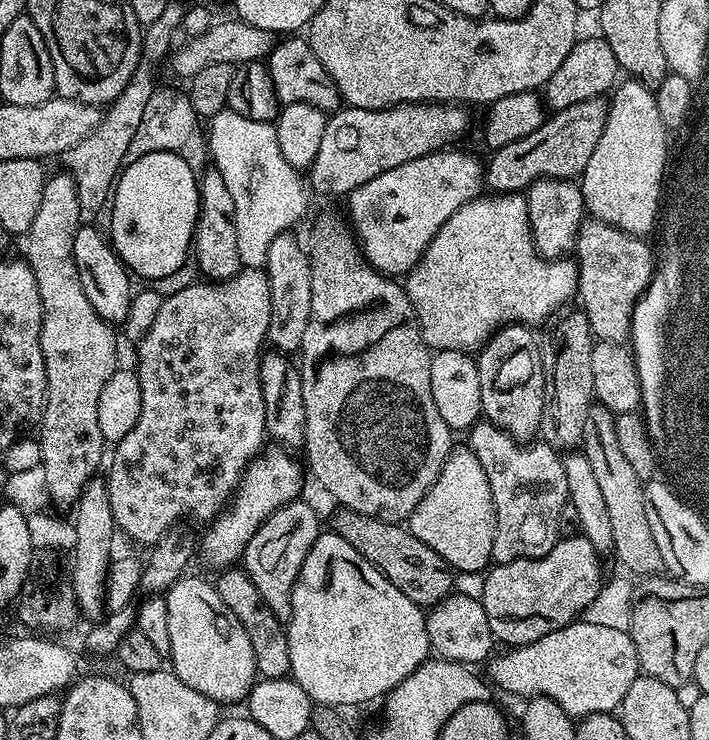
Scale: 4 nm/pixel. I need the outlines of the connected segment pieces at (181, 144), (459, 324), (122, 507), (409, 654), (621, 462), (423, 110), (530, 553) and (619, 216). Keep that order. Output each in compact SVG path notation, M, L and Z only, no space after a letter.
M157 87L146 102L146 111L142 113L142 122L134 130L134 142L130 142L128 160L137 160L151 152L169 152L178 154L187 160L188 165L198 174L206 167L206 132L201 117L196 115L194 106L190 106L187 91L176 88Z
M518 192L481 194L446 218L422 258L408 273L406 291L429 349L476 350L505 324L537 326L543 320L551 321L565 307L563 304L577 295L578 268L575 259L545 260L536 253L528 222L527 195Z
M245 268L230 280L223 282L200 282L204 284L188 284L177 292L165 295L158 306L158 314L154 314L154 322L150 330L135 345L136 365L134 371L138 378L138 386L142 388L142 408L138 414L138 422L134 422L134 430L126 434L126 438L115 441L112 452L112 465L106 471L108 493L110 494L110 510L114 514L114 522L119 531L124 531L132 540L151 546L167 536L177 527L179 520L204 520L211 522L224 511L225 504L232 499L244 471L251 460L255 460L265 447L264 440L268 436L266 430L266 402L262 402L262 378L260 377L260 357L266 348L268 327L270 326L270 282L263 268Z
M331 530L321 531L314 546L310 546L310 554L306 554L306 562L302 562L302 570L298 570L298 578L294 582L294 590L290 594L290 618L286 622L286 631L290 646L291 679L295 680L298 686L302 686L302 690L306 690L313 705L329 704L331 708L348 710L351 704L368 704L371 700L376 699L379 701L381 698L387 697L388 693L393 692L407 676L414 674L414 670L418 670L420 664L429 659L430 649L425 617L425 609L410 602L410 598L406 598L406 594L402 594L402 590L398 590L398 586L394 586L394 582L387 580L373 564L366 562L366 558L362 558L362 554L358 554L358 550L354 550L354 546L350 546L350 542L346 542L346 538L342 538Z
M593 402L588 411L582 451L594 470L598 487L606 501L606 510L610 513L610 531L614 533L612 552L625 573L636 578L655 576L664 568L664 559L650 534L650 522L646 519L646 502L644 501L644 484L642 477L634 474L630 462L618 446L618 437L614 435L615 415L609 408L603 408L599 402Z
M393 104L391 108L378 110L341 107L339 112L328 116L322 142L318 145L318 152L314 154L311 168L306 172L307 183L311 191L316 191L320 196L347 197L358 186L370 182L370 178L378 178L378 174L394 170L394 166L414 162L414 158L422 158L431 152L439 152L455 145L452 143L462 139L472 124L468 112L467 107L459 104Z
M481 419L467 429L467 447L471 448L478 462L482 462L482 470L486 470L486 478L490 482L490 494L496 511L496 533L494 534L494 550L492 558L495 563L505 564L515 560L542 558L554 550L556 541L561 539L562 531L559 518L562 506L568 503L568 487L566 486L566 470L561 453L543 442L521 442L515 440L506 430L488 420Z
M639 80L625 81L617 83L611 93L606 130L602 130L602 138L598 138L598 146L594 146L578 183L591 219L643 237L653 231L650 210L656 208L656 184L666 180L667 140L655 91Z

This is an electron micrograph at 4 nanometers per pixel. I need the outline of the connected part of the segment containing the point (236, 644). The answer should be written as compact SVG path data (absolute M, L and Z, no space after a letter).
M185 574L168 589L164 601L170 618L170 668L176 678L221 706L243 701L258 679L254 650L242 622L218 598L215 583Z

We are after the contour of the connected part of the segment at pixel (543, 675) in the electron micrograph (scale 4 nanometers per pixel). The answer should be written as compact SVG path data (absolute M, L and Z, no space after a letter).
M583 618L554 630L554 634L546 634L546 638L509 647L501 656L493 655L486 668L487 679L502 691L523 698L548 696L573 718L595 712L615 713L622 698L626 698L626 690L630 690L630 682L641 675L636 647L628 632L594 626Z

